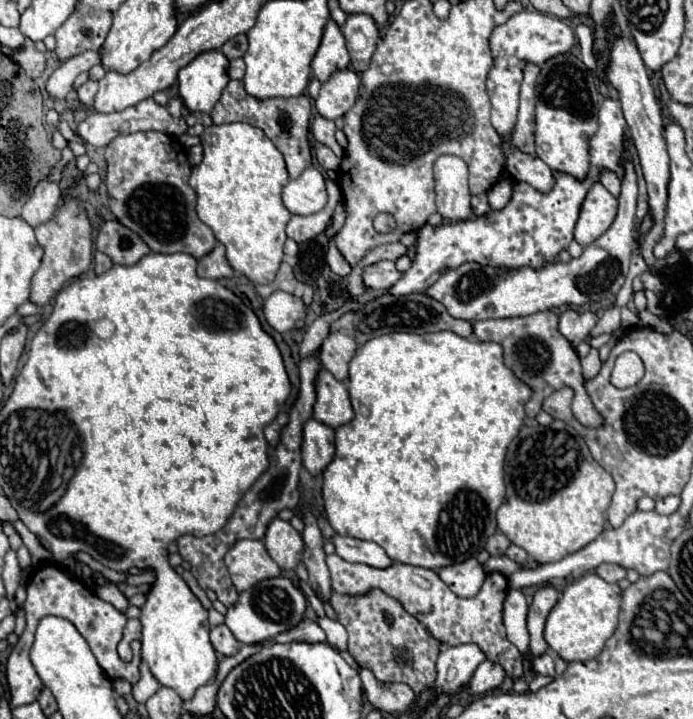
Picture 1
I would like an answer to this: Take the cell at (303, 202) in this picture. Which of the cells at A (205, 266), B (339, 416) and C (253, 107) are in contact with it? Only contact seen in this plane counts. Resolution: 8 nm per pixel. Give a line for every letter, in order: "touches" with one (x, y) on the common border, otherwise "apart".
A: apart
B: apart
C: touches (301, 173)

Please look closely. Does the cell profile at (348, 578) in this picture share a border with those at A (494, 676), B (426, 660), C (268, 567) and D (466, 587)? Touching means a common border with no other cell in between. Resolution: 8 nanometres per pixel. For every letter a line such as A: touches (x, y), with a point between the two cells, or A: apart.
A: touches (498, 664)
B: touches (399, 604)
C: apart
D: touches (454, 592)

